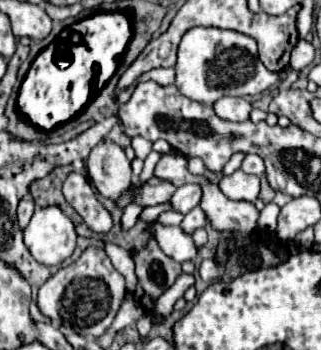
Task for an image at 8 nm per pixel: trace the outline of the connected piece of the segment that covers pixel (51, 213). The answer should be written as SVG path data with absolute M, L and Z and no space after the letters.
M45 207L35 209L29 225L23 229L23 241L39 263L61 265L73 253L77 233L59 207Z

